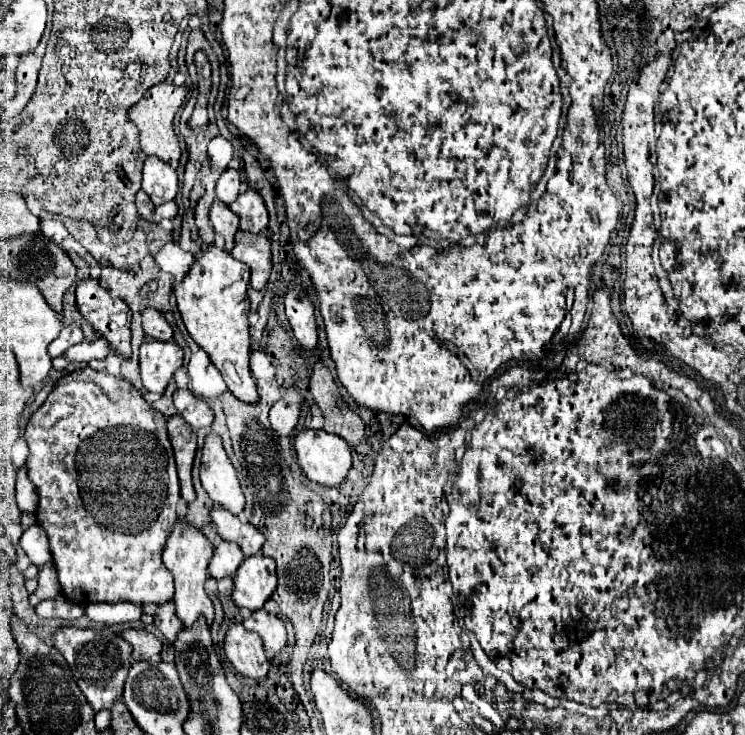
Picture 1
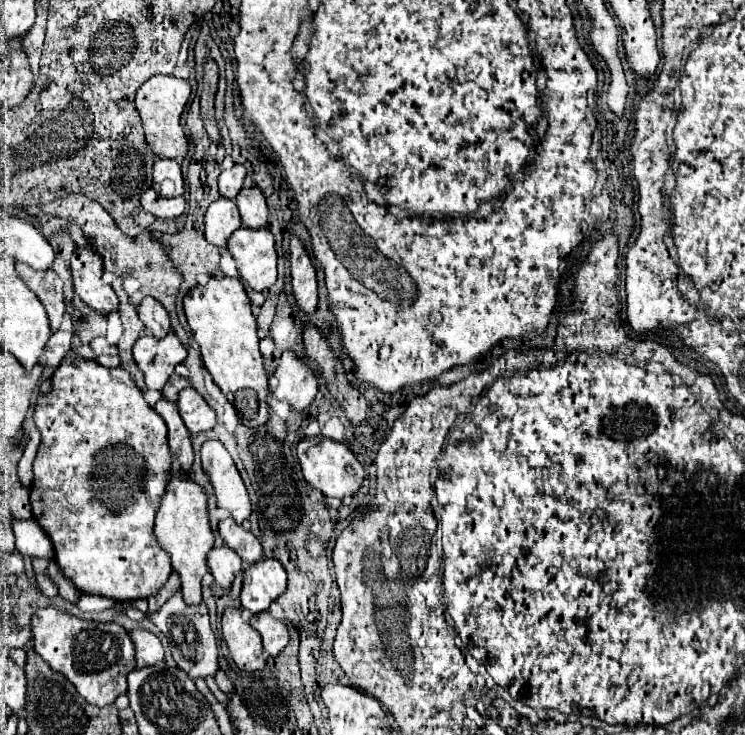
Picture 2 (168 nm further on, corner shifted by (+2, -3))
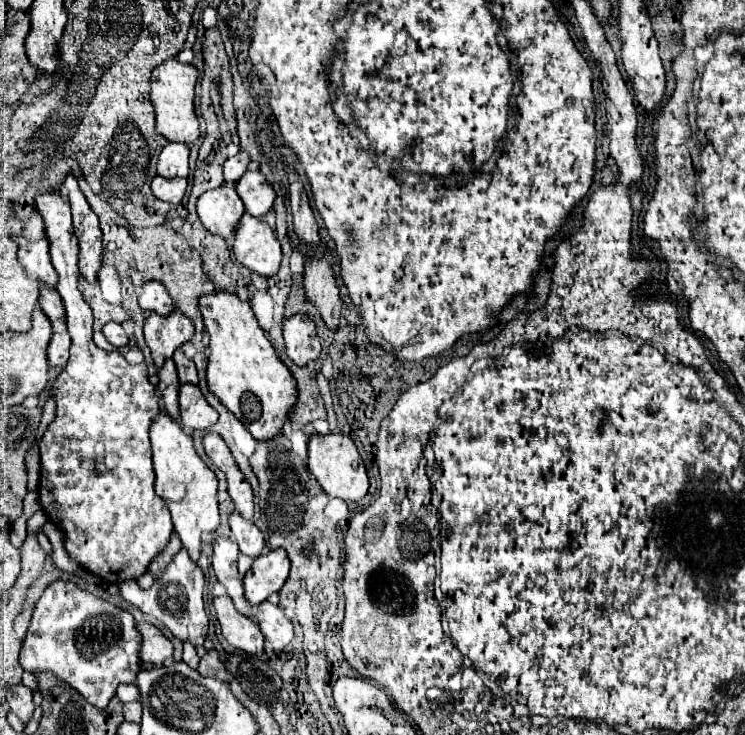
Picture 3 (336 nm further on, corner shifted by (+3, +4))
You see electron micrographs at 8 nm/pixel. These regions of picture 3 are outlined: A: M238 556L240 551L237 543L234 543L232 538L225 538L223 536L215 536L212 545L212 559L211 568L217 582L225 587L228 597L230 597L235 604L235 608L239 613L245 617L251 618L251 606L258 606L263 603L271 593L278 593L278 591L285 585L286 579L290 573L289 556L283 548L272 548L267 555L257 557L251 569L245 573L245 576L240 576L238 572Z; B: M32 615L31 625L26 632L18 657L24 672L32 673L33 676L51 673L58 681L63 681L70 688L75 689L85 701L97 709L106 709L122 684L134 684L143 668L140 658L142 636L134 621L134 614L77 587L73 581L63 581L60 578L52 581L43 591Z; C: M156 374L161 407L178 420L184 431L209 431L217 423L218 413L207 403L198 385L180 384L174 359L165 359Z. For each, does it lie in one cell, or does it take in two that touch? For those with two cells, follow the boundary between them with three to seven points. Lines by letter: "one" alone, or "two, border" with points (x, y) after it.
A: two, border (243, 577), (244, 595), (251, 605)
B: one
C: two, border (180, 384), (177, 395), (179, 405), (178, 419)

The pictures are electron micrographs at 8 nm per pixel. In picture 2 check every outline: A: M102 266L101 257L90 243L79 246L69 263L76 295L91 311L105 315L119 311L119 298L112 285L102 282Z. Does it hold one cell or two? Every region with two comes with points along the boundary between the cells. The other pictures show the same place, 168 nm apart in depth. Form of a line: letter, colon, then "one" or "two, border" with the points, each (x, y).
A: one

